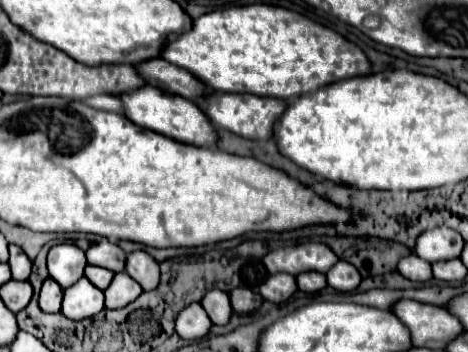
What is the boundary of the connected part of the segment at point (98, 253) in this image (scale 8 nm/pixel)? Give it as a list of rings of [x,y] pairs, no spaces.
[[[101,239],[99,243],[87,249],[89,265],[105,267],[105,269],[111,269],[113,273],[125,271],[125,259],[127,259],[127,253],[119,245],[109,243],[107,239]]]

